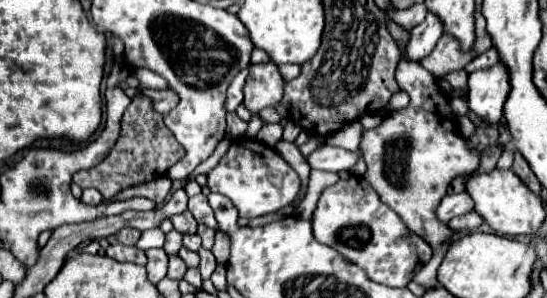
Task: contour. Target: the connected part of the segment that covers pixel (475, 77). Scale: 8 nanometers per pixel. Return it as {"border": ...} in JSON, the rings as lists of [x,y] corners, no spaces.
{"border":[[[497,63],[487,69],[473,71],[467,83],[469,107],[471,111],[485,119],[485,123],[495,125],[503,117],[503,105],[511,91],[509,69],[503,63]]]}

